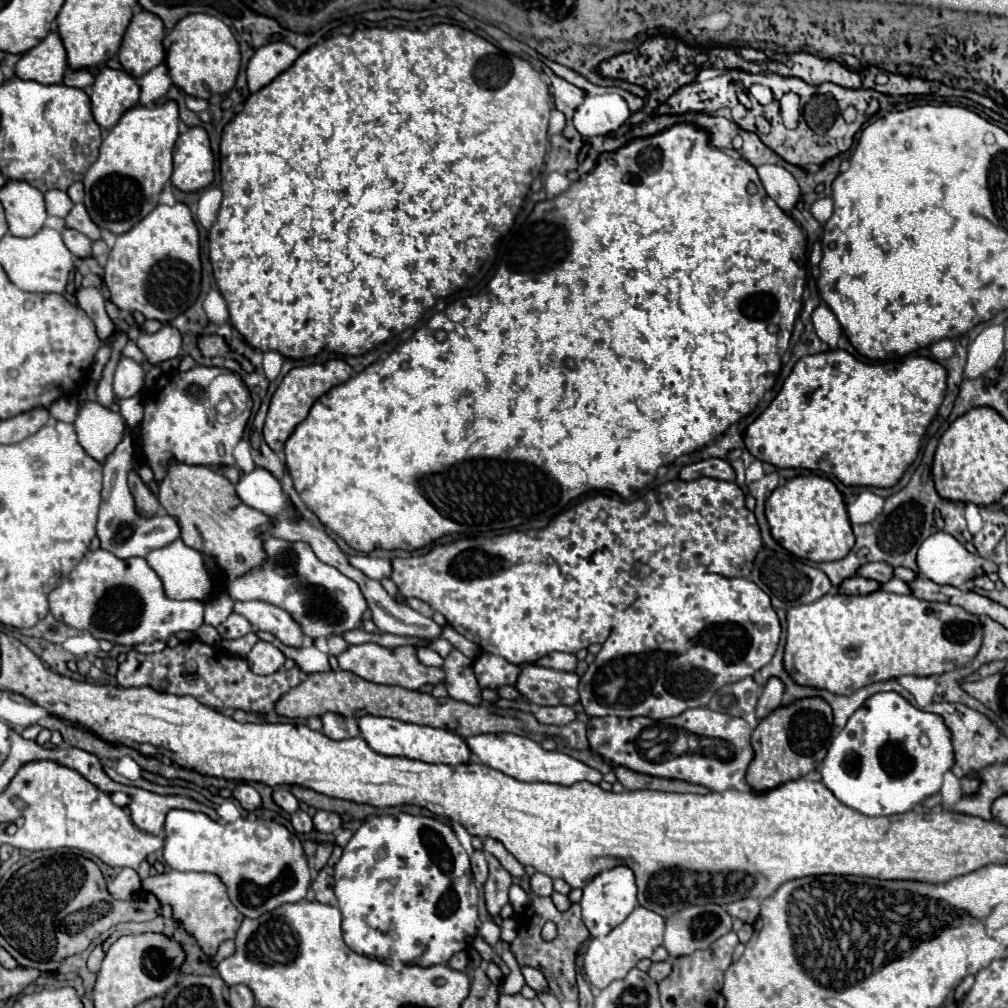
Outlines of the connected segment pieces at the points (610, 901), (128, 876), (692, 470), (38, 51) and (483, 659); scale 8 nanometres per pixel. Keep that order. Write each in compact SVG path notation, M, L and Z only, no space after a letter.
M616 866L614 870L600 872L586 888L582 896L582 920L590 932L592 938L596 936L606 936L610 934L612 928L616 928L620 922L626 920L626 916L638 906L636 902L636 884L634 884L634 874L626 866Z
M122 868L120 874L108 884L108 892L116 898L116 900L128 900L134 892L140 890L140 878L132 868Z
M708 458L708 460L700 460L694 464L688 464L680 470L680 478L682 480L696 480L696 478L716 478L716 480L728 480L734 482L736 474L732 470L732 466L726 460L720 458Z
M50 32L36 48L22 54L14 68L14 76L40 84L60 84L66 70L68 62L64 44L56 32Z
M482 652L474 660L474 672L480 688L498 690L500 686L516 686L520 676L520 666L504 660L502 656Z

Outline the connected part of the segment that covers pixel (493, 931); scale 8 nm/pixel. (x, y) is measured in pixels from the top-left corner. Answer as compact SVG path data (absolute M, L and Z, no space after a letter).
M487 920L478 929L478 936L485 940L490 946L494 946L500 940L501 930L493 921Z

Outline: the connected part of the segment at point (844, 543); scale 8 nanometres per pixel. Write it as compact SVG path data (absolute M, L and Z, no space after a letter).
M816 474L790 478L784 486L776 488L766 502L766 518L774 540L804 560L842 560L854 546L854 534L848 522L842 494L832 480L820 478Z

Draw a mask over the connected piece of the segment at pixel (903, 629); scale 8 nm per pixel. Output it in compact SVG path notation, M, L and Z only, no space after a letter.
M884 590L868 596L826 594L824 598L790 608L786 614L788 634L784 648L784 670L798 686L822 688L832 694L848 696L856 690L900 676L940 676L944 672L962 668L972 660L982 644L982 624L976 616L960 606L926 602L916 596L900 596Z

